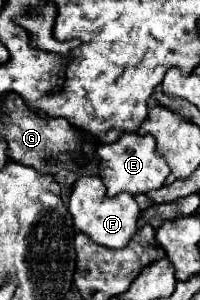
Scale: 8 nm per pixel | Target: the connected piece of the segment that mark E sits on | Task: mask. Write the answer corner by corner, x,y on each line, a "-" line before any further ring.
125,132
117,142
103,144
97,148
99,158
99,176
107,188
107,196
115,196
119,192
139,194
157,190
163,186
165,178
169,176
167,162
163,160
163,154
157,150
157,140
151,134
137,134
137,132

